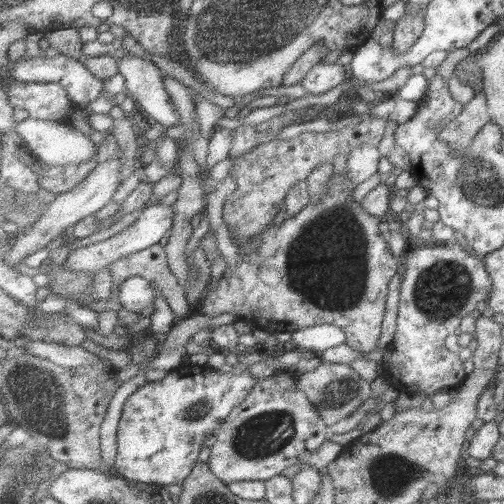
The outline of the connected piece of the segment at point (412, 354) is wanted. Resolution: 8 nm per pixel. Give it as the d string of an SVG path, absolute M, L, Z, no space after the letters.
M431 240L417 242L408 253L408 274L401 287L401 308L397 317L397 329L393 341L388 346L389 358L380 363L381 377L391 385L411 394L421 394L430 398L441 389L458 388L468 377L464 362L446 345L450 334L458 332L463 318L477 315L479 302L487 302L493 292L493 279L483 260L477 254L466 252L452 241L445 243Z

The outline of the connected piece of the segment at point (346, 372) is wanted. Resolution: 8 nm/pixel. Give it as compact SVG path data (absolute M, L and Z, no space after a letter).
M322 362L311 372L297 375L301 390L305 391L319 408L328 426L347 420L365 400L371 398L371 382L365 380L351 365Z

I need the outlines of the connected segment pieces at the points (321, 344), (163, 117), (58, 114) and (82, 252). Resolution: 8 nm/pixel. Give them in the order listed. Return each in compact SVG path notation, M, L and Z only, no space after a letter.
M317 324L317 326L302 328L292 332L292 346L299 346L310 350L317 355L329 348L347 343L346 332L333 324Z
M133 54L123 57L119 63L120 74L126 80L126 90L137 101L150 122L162 122L166 127L180 124L177 112L167 89L165 76L151 60Z
M10 79L5 89L10 104L14 108L25 109L29 117L69 123L69 118L63 116L75 103L60 83L29 83Z
M156 202L151 204L146 209L142 210L142 213L137 220L129 225L121 232L105 239L99 243L91 244L86 247L81 247L69 254L67 261L63 263L66 267L69 267L73 272L94 274L107 270L111 266L115 259L129 256L130 254L145 250L150 246L155 246L161 242L163 236L167 236L176 221L176 210L173 205L165 205Z

